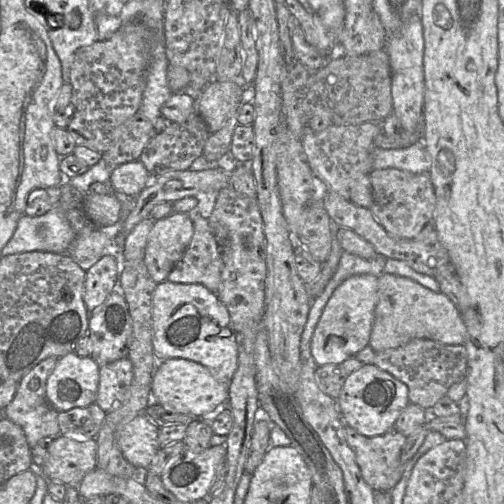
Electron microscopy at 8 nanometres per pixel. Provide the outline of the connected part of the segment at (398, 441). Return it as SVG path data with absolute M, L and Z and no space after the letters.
M344 425L344 435L349 447L355 454L355 460L366 483L376 491L391 491L400 481L404 472L401 454L406 436L394 428L378 436L365 436L354 428Z

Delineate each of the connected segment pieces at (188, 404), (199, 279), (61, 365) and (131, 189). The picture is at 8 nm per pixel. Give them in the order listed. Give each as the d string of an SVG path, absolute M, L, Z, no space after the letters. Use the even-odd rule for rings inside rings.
M182 358L159 361L151 381L151 399L180 414L202 416L228 400L228 384L218 381L204 366Z
M190 211L193 236L181 260L168 276L168 281L183 284L201 284L216 293L221 283L223 267L220 247L207 219Z
M71 352L58 359L47 380L46 395L57 412L94 404L99 386L99 366L91 357Z
M140 160L113 167L110 177L114 191L136 197L148 185L148 170Z

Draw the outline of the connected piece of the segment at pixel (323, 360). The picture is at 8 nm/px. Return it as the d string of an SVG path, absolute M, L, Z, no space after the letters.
M351 276L329 298L311 339L311 357L316 366L340 365L369 344L378 296L378 276Z

